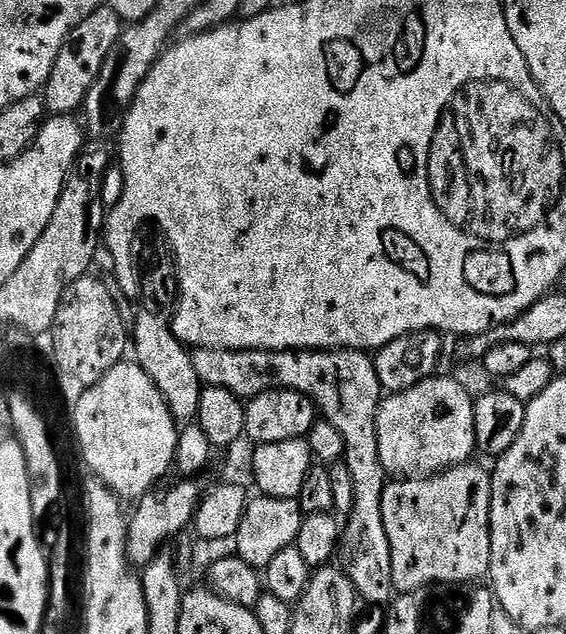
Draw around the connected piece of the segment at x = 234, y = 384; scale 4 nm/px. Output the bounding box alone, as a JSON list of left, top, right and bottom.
[191,347,395,604]

